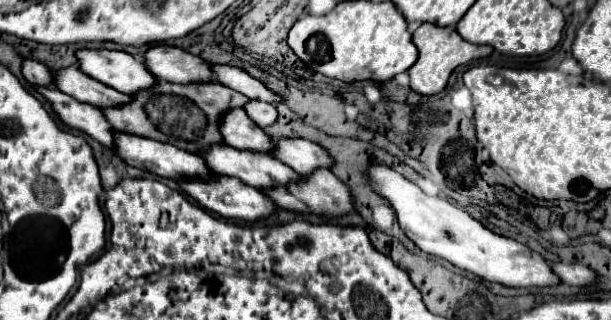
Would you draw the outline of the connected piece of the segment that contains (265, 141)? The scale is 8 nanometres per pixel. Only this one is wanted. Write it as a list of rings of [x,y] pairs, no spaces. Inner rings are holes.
[[[230,109],[220,123],[220,131],[224,135],[224,141],[230,147],[236,147],[240,151],[262,151],[270,153],[274,151],[274,139],[264,133],[248,115],[244,109]]]

